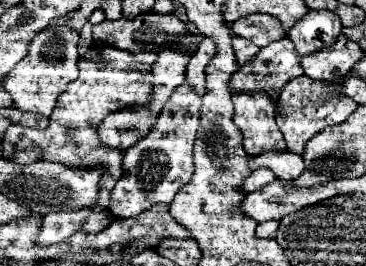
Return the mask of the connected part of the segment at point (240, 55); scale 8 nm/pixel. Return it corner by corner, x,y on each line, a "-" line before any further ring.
239,36
233,38
233,50
235,50
239,66
243,66
247,60
251,60
259,52
259,48
255,44
251,44
251,42
247,42
245,38
239,38

